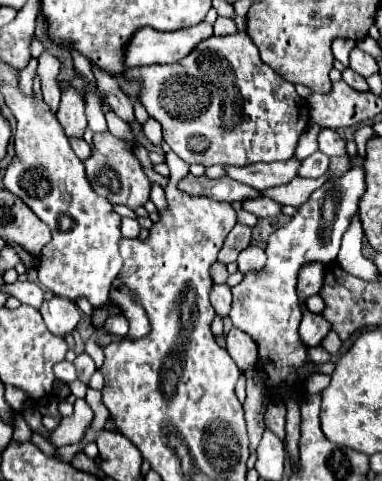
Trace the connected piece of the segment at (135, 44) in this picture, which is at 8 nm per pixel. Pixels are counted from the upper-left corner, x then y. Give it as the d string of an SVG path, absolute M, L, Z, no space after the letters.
M201 22L175 32L159 32L151 26L139 28L123 50L125 68L147 64L171 64L187 56L203 38L213 34L213 24Z

